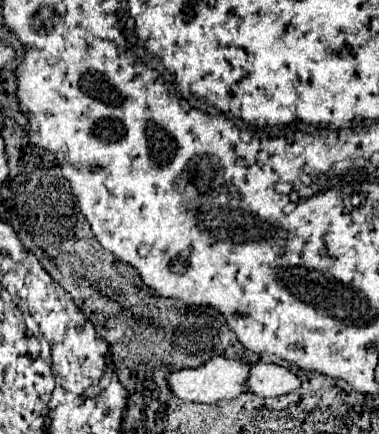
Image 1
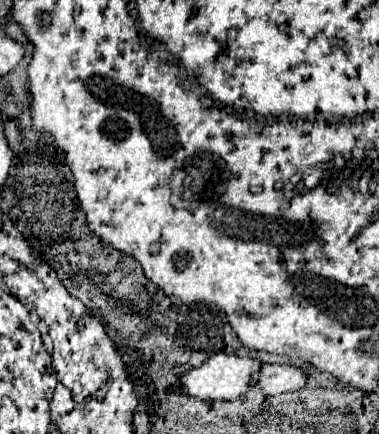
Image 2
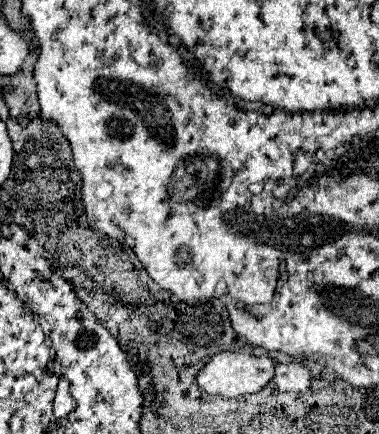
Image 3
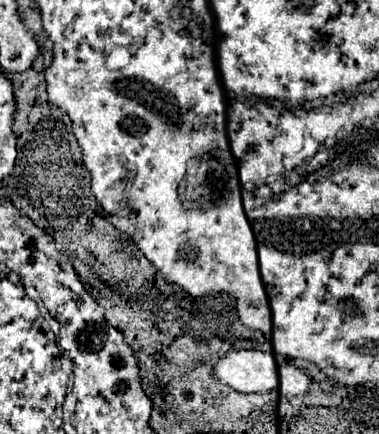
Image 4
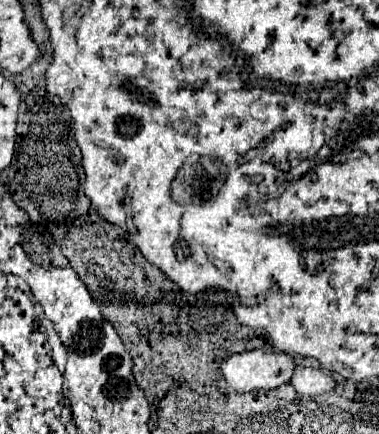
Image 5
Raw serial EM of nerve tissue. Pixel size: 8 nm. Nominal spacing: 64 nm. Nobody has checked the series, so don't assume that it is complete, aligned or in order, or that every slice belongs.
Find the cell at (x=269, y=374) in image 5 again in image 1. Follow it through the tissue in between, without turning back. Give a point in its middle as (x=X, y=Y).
(x=222, y=379)

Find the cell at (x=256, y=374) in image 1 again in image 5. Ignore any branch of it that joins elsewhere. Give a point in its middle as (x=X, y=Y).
(x=308, y=381)

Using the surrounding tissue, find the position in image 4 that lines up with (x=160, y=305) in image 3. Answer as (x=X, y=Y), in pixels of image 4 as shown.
(x=164, y=304)

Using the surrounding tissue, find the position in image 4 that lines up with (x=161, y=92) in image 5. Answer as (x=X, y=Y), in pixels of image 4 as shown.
(x=172, y=90)

